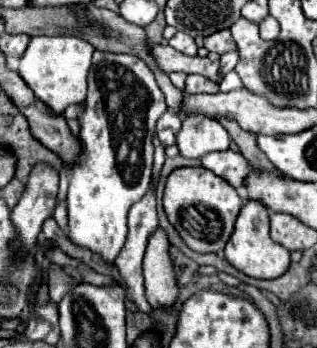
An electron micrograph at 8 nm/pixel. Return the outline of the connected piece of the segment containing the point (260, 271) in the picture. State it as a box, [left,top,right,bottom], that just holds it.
[226,200,290,280]

